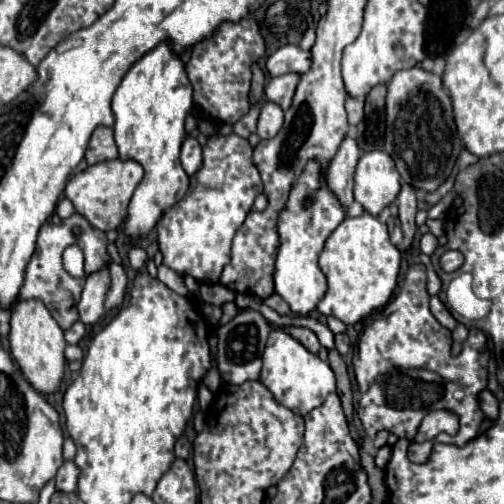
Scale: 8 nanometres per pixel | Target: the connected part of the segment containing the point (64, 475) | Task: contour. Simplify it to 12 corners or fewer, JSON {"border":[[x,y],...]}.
{"border":[[66,460],[56,474],[56,488],[74,492],[80,468]]}

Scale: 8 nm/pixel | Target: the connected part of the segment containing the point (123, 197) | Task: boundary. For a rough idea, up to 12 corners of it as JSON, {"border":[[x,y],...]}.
{"border":[[116,158],[72,176],[64,194],[92,228],[126,220],[144,176]]}

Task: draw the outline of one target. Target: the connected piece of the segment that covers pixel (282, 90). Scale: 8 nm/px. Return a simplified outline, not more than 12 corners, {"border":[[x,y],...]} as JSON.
{"border":[[300,74],[272,78],[266,98],[282,110],[292,104]]}

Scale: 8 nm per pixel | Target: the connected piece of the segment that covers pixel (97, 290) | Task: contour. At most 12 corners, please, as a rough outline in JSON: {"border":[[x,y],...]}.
{"border":[[108,268],[86,278],[78,302],[80,322],[94,324],[104,312]]}

